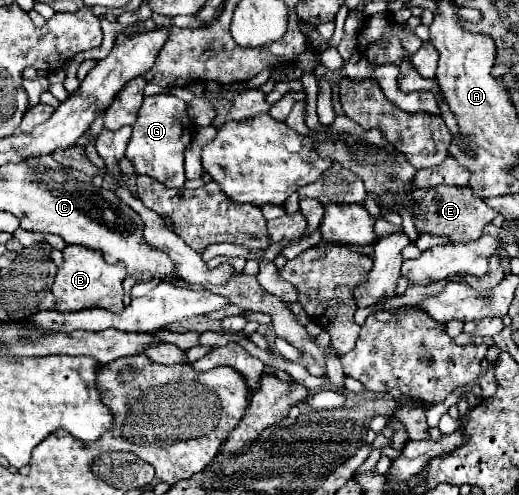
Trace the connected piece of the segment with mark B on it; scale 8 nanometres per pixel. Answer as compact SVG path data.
M66 246L64 250L64 266L58 270L52 294L56 296L56 310L86 310L86 308L104 308L110 312L122 312L124 310L124 276L126 268L124 264L108 266L100 252L84 248L84 246Z

